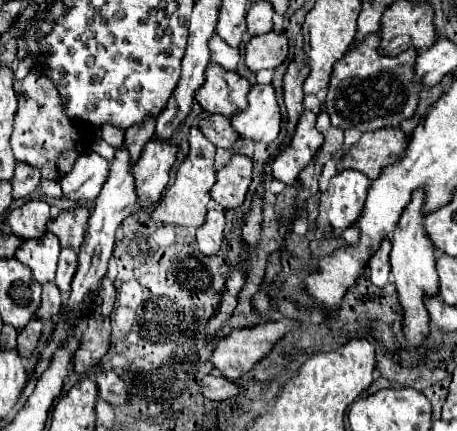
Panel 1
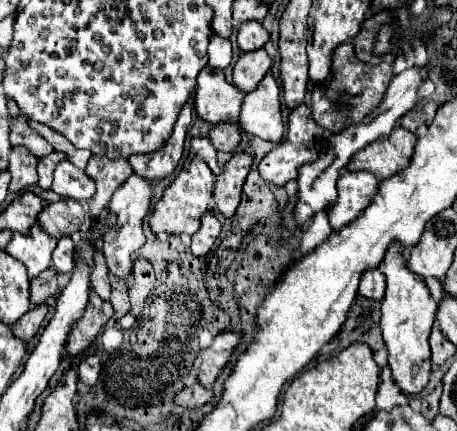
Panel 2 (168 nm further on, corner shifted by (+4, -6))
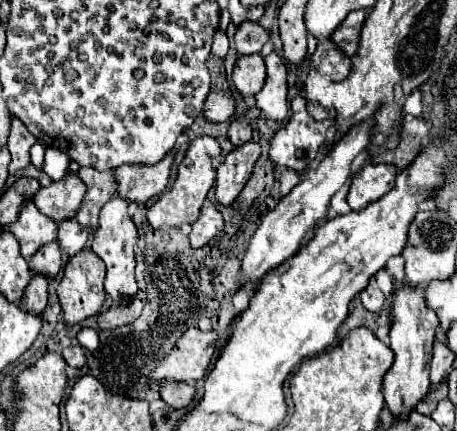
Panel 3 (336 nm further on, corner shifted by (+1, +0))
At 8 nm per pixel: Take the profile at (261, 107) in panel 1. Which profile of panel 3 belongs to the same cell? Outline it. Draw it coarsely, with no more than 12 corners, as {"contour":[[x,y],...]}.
{"contour":[[275,52],[255,102],[267,120],[287,118],[287,68]]}

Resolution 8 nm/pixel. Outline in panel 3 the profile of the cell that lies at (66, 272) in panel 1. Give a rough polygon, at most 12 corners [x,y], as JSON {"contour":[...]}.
{"contour":[[73,218],[59,224],[59,246],[69,258],[89,246]]}

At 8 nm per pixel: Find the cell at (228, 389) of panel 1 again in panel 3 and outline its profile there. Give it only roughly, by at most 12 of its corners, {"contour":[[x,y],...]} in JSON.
{"contour":[[163,382],[161,398],[173,408],[185,408],[195,398],[187,382]]}

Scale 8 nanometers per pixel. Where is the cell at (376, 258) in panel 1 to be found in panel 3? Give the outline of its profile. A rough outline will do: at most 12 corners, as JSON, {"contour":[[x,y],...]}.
{"contour":[[375,278],[359,294],[363,306],[379,312],[385,294],[379,290]]}

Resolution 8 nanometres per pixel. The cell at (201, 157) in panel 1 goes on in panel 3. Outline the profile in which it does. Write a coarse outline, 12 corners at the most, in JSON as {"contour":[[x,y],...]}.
{"contour":[[197,136],[177,180],[147,210],[153,228],[193,224],[215,182],[211,136]]}

